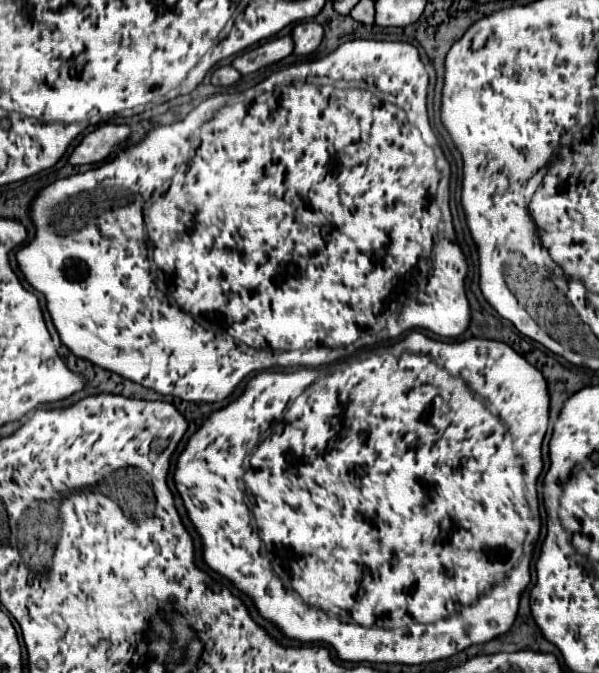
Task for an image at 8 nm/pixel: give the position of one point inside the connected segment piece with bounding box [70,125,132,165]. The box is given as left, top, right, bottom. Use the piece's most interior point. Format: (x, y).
(96, 146)

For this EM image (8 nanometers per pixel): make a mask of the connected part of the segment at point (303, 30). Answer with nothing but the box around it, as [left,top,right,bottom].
[292,21,324,55]

